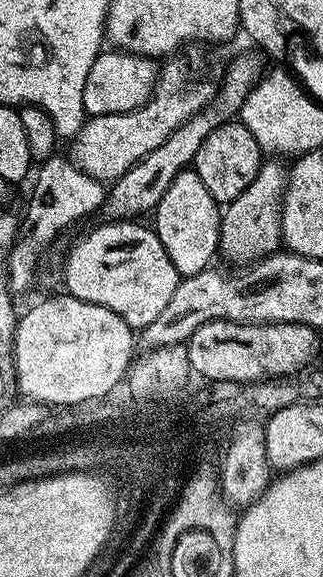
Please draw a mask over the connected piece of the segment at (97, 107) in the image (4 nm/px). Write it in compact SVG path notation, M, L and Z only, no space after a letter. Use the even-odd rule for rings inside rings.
M117 48L107 49L99 53L92 68L88 68L88 80L84 80L82 93L83 111L90 116L108 116L139 110L154 97L159 75L160 66L155 59L128 54Z

